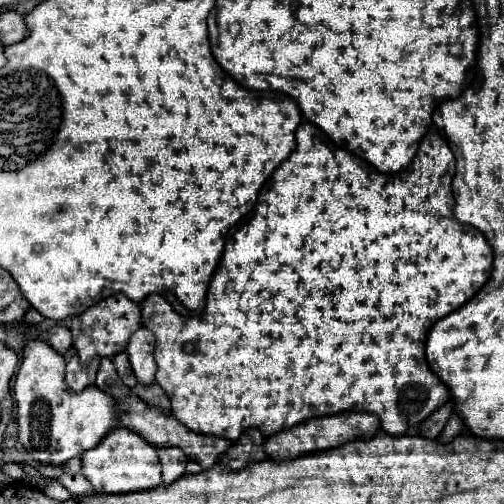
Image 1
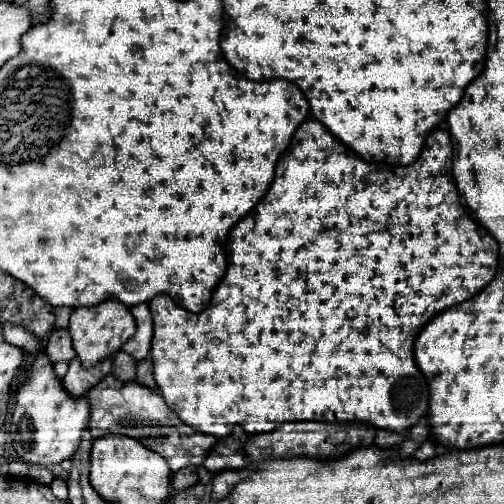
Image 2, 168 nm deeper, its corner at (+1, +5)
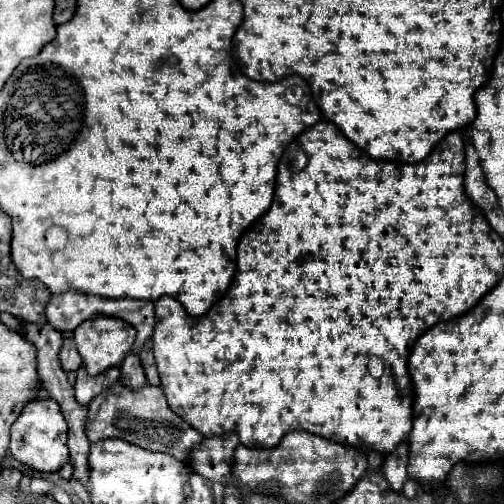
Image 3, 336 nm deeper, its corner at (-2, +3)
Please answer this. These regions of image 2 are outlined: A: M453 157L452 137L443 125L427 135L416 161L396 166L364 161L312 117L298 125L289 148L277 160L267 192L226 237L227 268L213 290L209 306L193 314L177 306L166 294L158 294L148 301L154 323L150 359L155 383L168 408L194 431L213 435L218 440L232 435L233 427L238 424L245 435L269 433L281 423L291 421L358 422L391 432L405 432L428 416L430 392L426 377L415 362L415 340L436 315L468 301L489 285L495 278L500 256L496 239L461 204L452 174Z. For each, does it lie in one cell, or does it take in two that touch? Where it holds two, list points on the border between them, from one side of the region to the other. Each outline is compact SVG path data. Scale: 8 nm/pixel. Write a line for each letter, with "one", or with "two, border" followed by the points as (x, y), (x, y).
A: one

